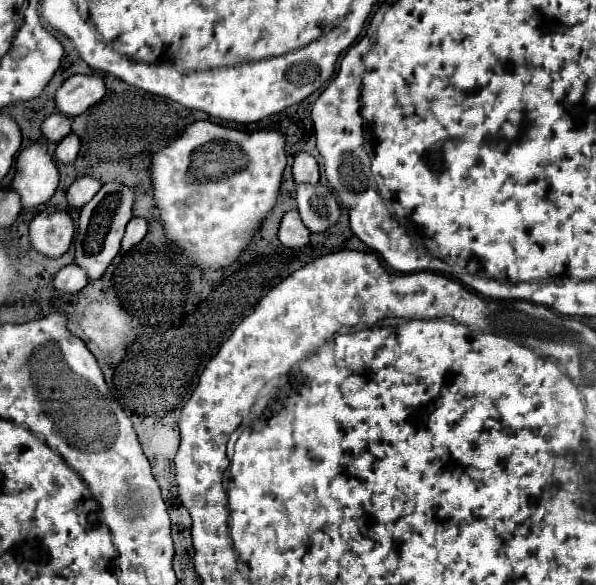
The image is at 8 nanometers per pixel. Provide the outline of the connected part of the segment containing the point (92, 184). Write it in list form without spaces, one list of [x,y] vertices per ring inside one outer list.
[[[82,176],[78,178],[68,190],[66,190],[66,200],[68,200],[68,208],[70,210],[78,210],[84,204],[88,204],[96,192],[100,190],[100,182],[94,176]]]

